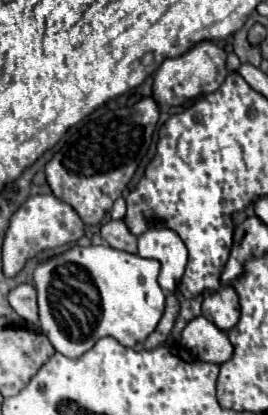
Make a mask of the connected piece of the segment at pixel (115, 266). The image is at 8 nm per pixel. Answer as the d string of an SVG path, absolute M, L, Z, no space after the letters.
M108 244L100 246L74 246L60 256L54 256L46 262L42 262L34 270L34 286L38 290L38 308L40 308L40 328L52 342L52 346L68 356L68 358L80 358L84 352L88 352L96 338L112 336L122 346L134 348L136 342L144 342L148 334L154 332L158 320L164 314L164 292L158 286L158 270L160 264L150 258L140 258L136 254L128 254L122 250L116 250Z

